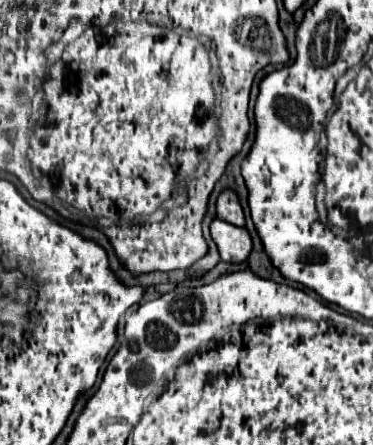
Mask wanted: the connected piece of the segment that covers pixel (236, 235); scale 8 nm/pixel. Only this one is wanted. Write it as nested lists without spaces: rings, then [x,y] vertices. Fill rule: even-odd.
[[[212,219],[210,235],[212,235],[214,243],[218,245],[218,253],[220,253],[222,261],[228,261],[228,263],[246,261],[246,257],[252,249],[252,241],[244,227],[224,223],[222,219]]]

